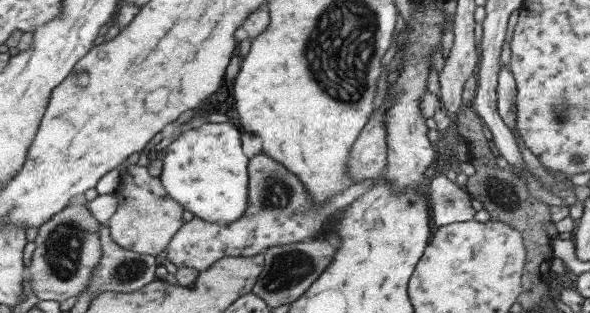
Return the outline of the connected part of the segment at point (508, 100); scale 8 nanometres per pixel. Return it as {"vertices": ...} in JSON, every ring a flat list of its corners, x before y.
{"vertices":[[501,66,498,70,498,86,496,89,496,103,499,115,508,125,508,128,517,135,517,112,516,112,516,81,507,66]]}

